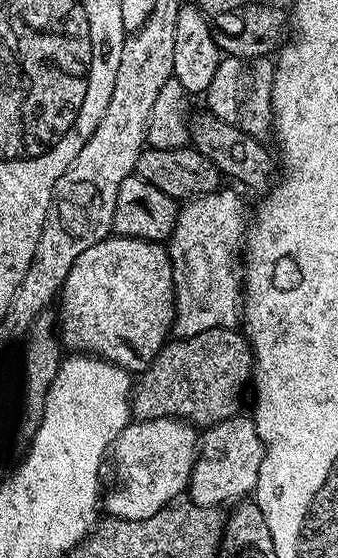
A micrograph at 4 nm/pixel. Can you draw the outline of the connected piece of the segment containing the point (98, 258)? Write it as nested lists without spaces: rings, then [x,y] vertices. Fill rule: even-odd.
[[[105,237],[72,263],[61,301],[56,328],[67,350],[100,357],[131,375],[141,375],[174,328],[174,276],[167,246],[135,237]]]

